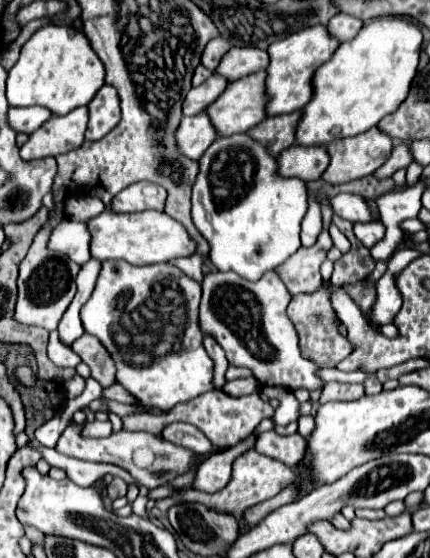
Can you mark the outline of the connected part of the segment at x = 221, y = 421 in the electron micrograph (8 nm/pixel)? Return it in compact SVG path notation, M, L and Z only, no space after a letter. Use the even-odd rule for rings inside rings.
M208 391L204 395L198 395L196 399L190 399L188 403L178 403L176 407L164 411L162 415L130 415L130 417L122 417L122 421L126 431L150 431L154 435L160 435L162 427L172 421L192 423L212 441L214 447L228 449L244 441L248 435L252 435L254 429L260 425L260 421L272 415L274 415L274 407L268 401L262 401L260 395L230 397L224 391Z

